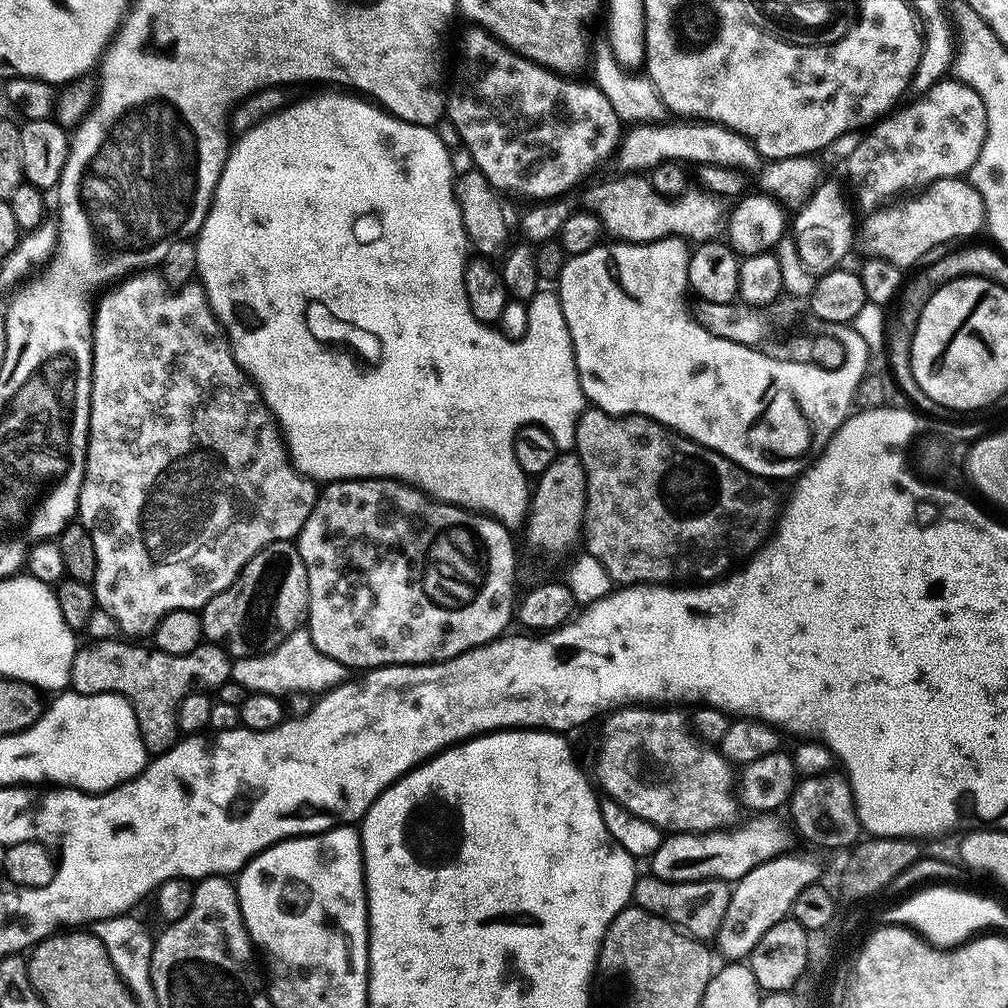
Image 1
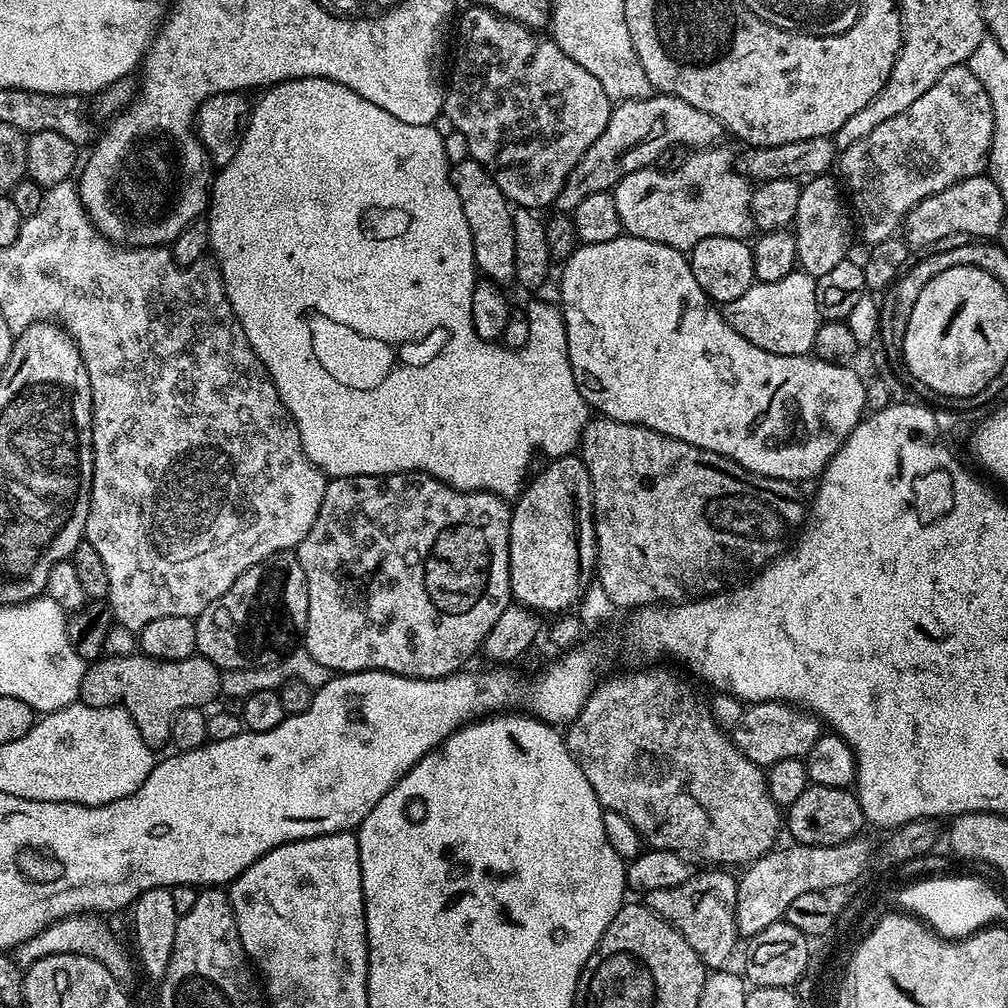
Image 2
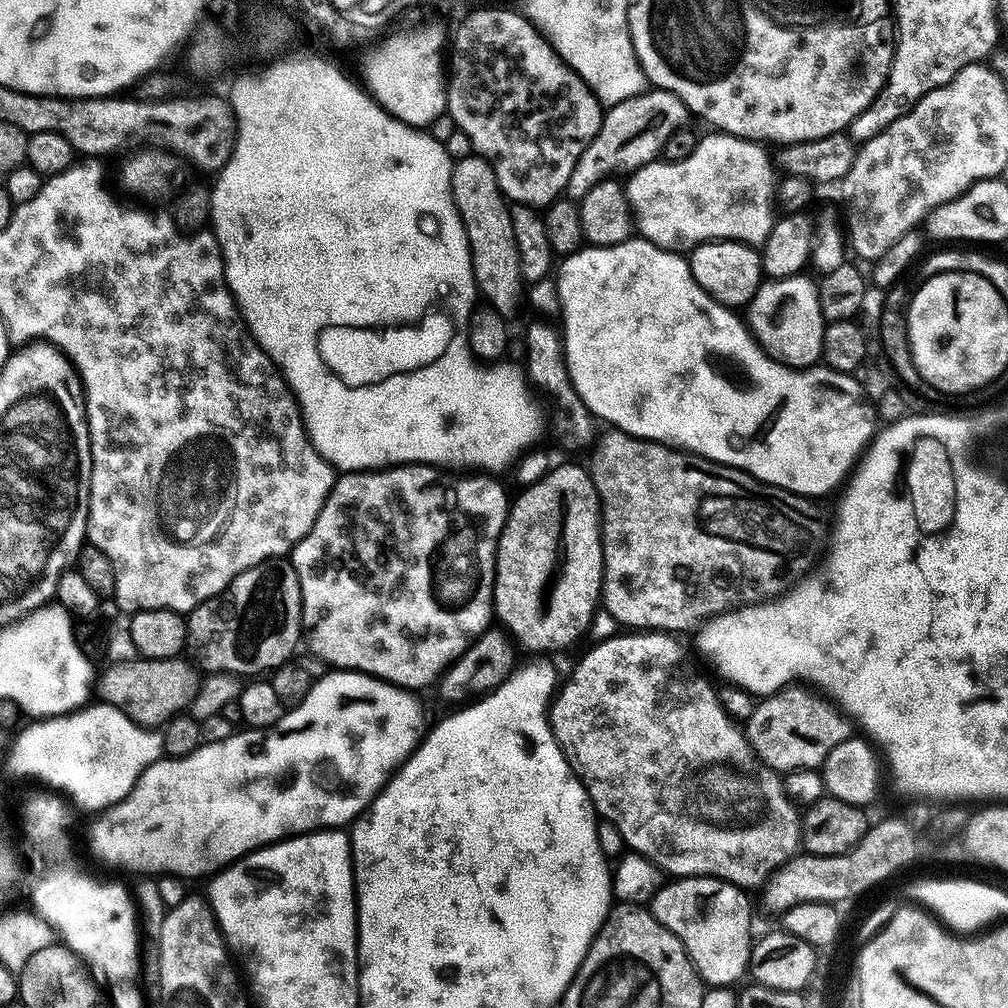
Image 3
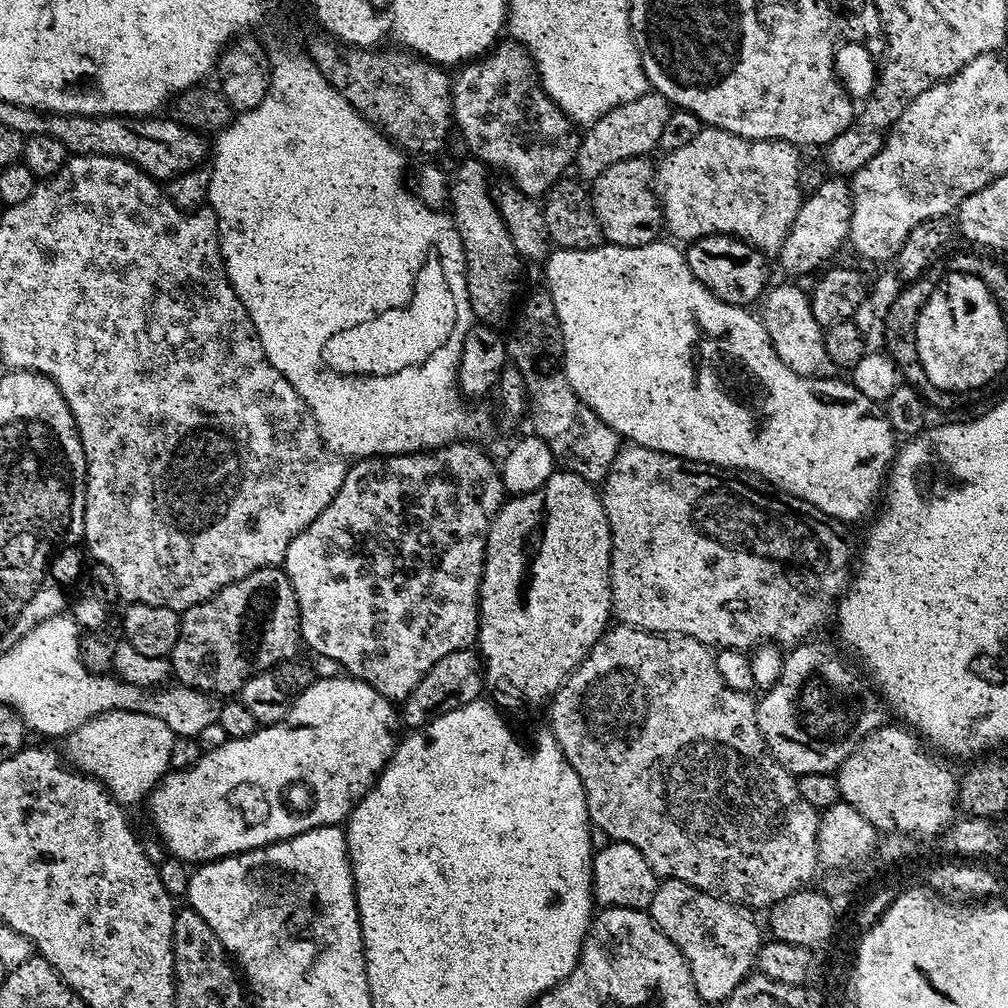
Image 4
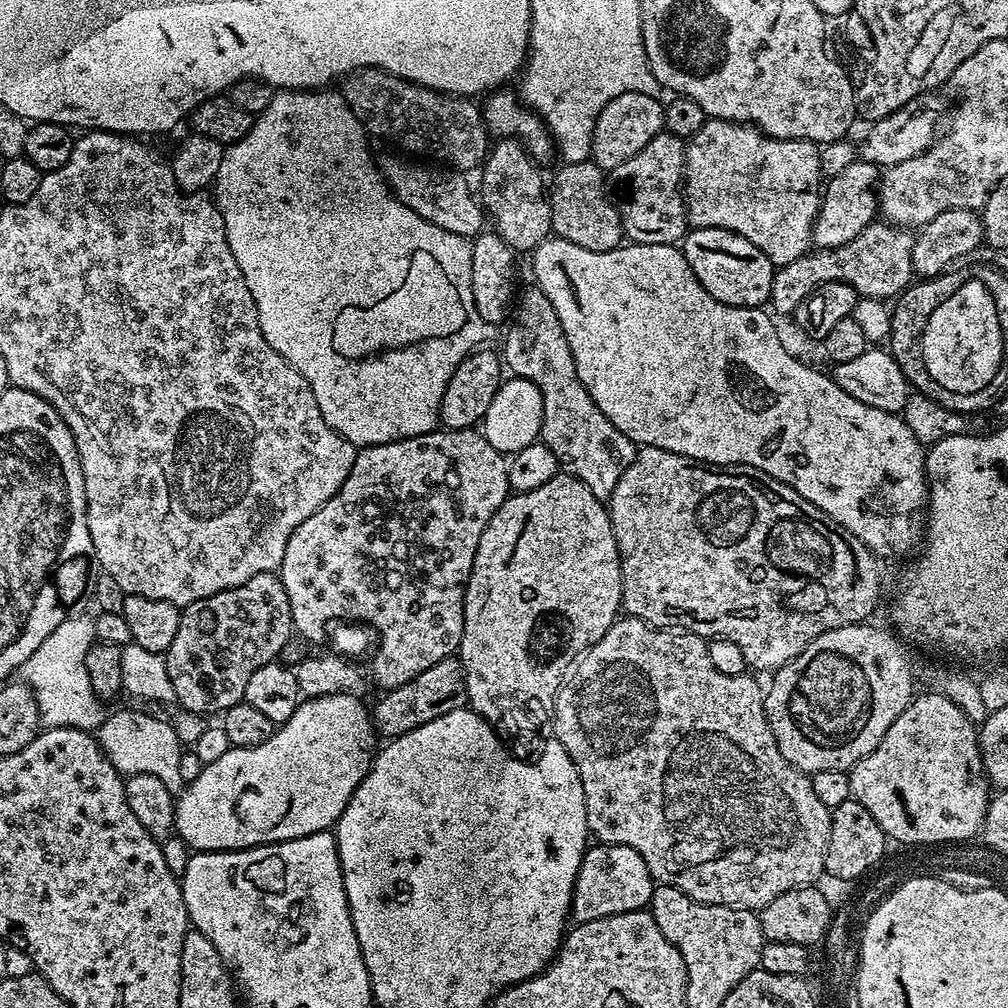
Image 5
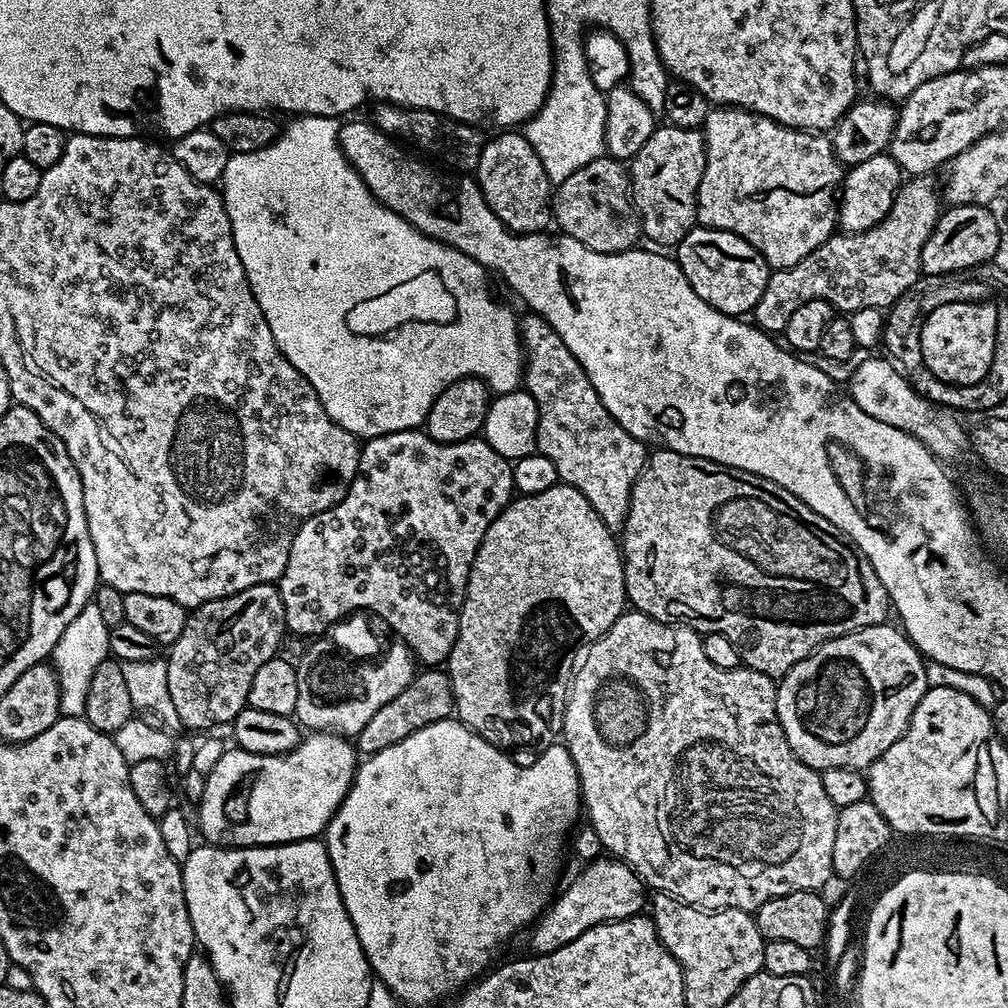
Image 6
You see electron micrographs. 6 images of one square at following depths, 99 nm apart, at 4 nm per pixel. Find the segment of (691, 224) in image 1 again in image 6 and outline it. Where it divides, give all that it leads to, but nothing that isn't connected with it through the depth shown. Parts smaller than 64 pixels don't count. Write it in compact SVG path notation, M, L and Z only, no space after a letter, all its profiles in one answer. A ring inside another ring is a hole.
M716 106L711 109L704 123L704 145L706 146L706 166L702 170L702 182L698 186L696 195L696 222L702 228L717 228L738 234L750 246L754 246L762 254L762 258L768 263L769 269L789 268L794 262L802 262L806 254L818 250L822 242L826 242L834 235L838 228L838 193L842 187L842 165L832 149L832 141L827 135L818 132L805 132L798 128L787 128L785 124L778 123L765 116L759 116L757 112L747 112L745 108L730 108Z

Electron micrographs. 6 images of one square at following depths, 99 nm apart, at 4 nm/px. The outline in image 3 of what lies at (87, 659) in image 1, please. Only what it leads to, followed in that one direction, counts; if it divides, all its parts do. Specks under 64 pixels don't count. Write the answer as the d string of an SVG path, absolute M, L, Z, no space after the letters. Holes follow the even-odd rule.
M137 658L126 664L109 663L107 667L104 677L101 680L99 677L98 680L99 699L122 710L129 718L145 726L163 726L172 717L181 715L191 705L202 679L195 663L184 658L175 660Z

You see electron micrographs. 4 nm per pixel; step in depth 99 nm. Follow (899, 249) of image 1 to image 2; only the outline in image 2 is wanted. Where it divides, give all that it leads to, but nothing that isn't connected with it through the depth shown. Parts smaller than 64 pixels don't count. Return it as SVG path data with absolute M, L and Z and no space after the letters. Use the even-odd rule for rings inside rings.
M984 174L968 176L942 190L937 196L918 202L918 206L914 206L905 216L902 232L913 249L936 244L947 236L996 238L1004 224L1004 212L1006 206L996 183Z

